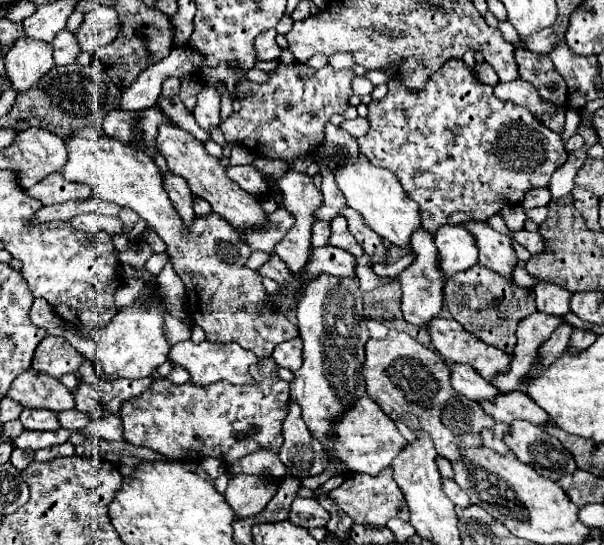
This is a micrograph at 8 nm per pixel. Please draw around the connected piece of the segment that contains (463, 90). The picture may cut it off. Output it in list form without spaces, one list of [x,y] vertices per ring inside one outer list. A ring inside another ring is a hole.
[[[448,60],[420,90],[406,88],[398,78],[388,82],[388,88],[390,90],[382,100],[372,100],[368,104],[370,130],[358,138],[360,154],[364,154],[372,164],[396,174],[406,194],[420,204],[424,230],[430,234],[444,224],[464,224],[470,220],[484,222],[502,208],[520,206],[528,190],[546,188],[550,176],[568,160],[560,134],[536,118],[542,114],[554,116],[558,106],[542,100],[540,92],[522,78],[498,82],[496,88],[492,88],[480,82],[462,60]]]

